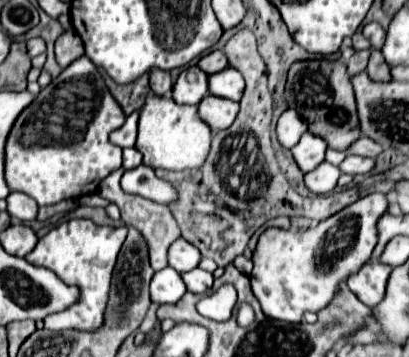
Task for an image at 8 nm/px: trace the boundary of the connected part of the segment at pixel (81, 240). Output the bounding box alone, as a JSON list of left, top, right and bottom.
[26,219,128,333]

